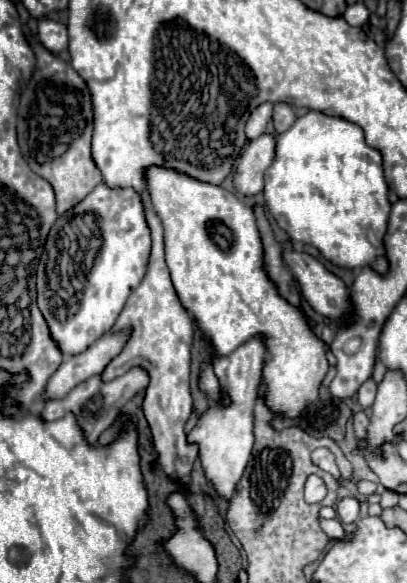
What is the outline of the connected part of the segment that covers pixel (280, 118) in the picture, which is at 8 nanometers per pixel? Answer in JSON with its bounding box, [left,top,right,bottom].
[272,102,296,134]

